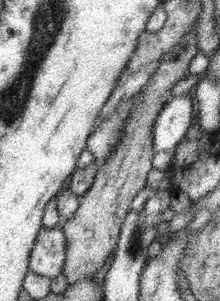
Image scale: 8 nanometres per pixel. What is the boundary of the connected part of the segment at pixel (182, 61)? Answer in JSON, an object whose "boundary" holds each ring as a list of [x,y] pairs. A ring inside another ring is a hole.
{"boundary":[[[197,22],[192,27],[192,31],[184,35],[181,42],[160,58],[159,67],[151,76],[149,83],[141,93],[137,94],[138,104],[130,111],[126,119],[123,137],[120,137],[120,142],[112,150],[112,154],[105,163],[100,165],[91,188],[80,197],[77,212],[63,225],[62,231],[67,245],[62,274],[65,275],[69,285],[81,281],[84,277],[93,278],[101,275],[100,269],[105,259],[116,249],[123,220],[129,212],[129,205],[135,199],[135,195],[146,188],[147,175],[151,169],[154,169],[152,161],[155,150],[152,142],[152,127],[160,109],[171,101],[173,87],[189,73],[189,62],[199,52],[195,31]]]}

